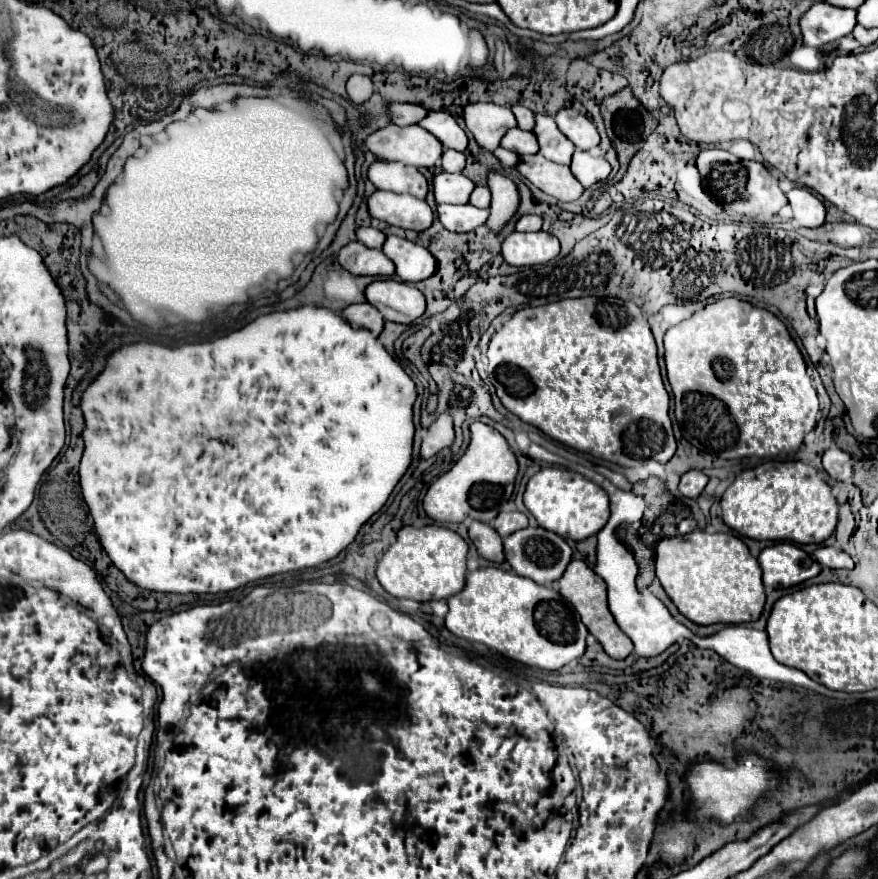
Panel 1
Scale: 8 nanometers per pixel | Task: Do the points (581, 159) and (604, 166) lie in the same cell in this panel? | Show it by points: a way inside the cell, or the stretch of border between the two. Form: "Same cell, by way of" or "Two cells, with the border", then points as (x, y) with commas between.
Same cell, by way of (593, 163)

